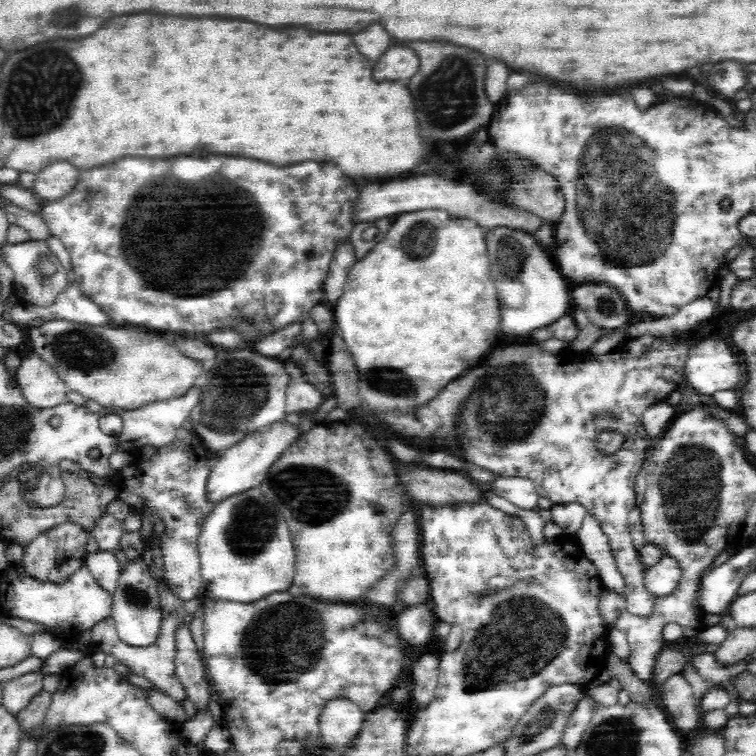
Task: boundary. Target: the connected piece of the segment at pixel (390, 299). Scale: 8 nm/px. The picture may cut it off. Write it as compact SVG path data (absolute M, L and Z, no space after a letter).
M420 210L420 212L410 212L402 214L392 222L384 239L378 242L370 252L358 262L358 267L352 274L352 278L360 278L356 288L344 288L342 296L335 303L333 312L335 316L335 325L342 328L342 338L346 346L350 349L351 355L354 356L356 368L358 368L359 380L359 397L361 403L358 408L360 411L374 410L376 414L384 416L385 413L410 414L414 409L420 406L428 405L430 400L438 396L452 381L456 381L466 370L474 368L480 364L480 360L493 348L496 338L498 338L498 322L500 322L500 308L496 300L496 287L490 276L490 260L488 249L486 248L487 230L482 228L472 219L458 218L456 215L448 213L446 210Z

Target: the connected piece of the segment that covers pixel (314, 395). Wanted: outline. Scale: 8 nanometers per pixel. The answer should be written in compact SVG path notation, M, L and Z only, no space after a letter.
M303 377L291 378L286 387L285 412L306 413L316 412L325 397L313 384L306 382Z

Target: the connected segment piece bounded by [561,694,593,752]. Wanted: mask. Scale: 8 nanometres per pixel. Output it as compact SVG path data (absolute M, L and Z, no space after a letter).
M584 694L580 698L580 702L576 704L574 712L570 714L561 738L561 745L566 749L574 752L578 749L582 735L585 733L586 728L590 726L591 714L593 713L591 704L591 697Z

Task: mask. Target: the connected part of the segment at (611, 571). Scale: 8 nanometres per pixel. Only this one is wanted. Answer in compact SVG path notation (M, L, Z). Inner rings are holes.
M586 513L582 523L575 536L579 548L597 566L603 588L614 590L625 598L624 577L616 567L616 559L606 534L592 513Z

